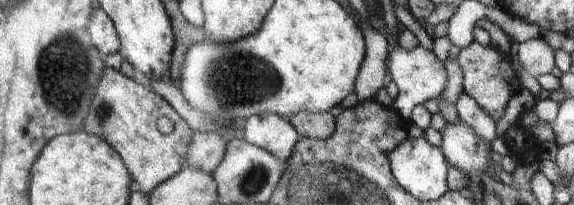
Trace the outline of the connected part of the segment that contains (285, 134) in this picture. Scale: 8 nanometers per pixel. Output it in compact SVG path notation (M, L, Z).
M275 113L253 115L245 121L243 139L268 150L285 164L299 142L299 132L295 132L295 129L293 124Z

